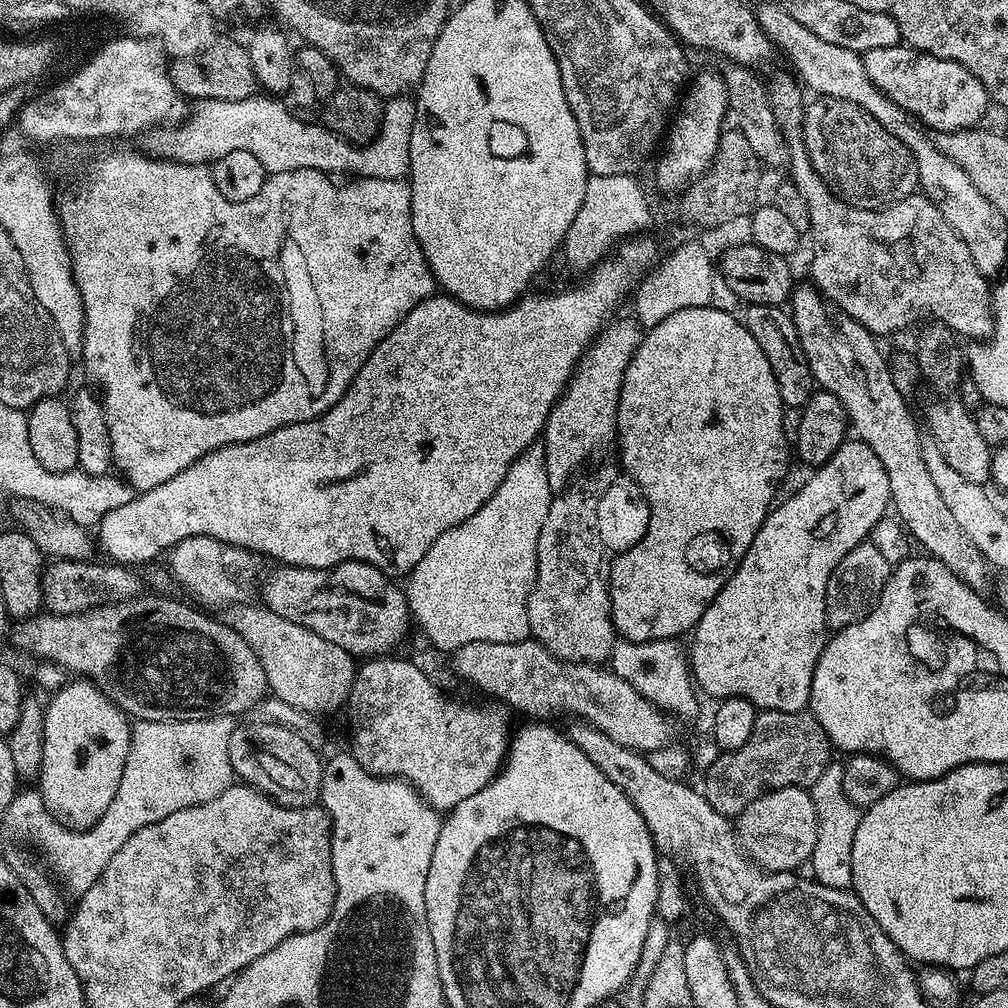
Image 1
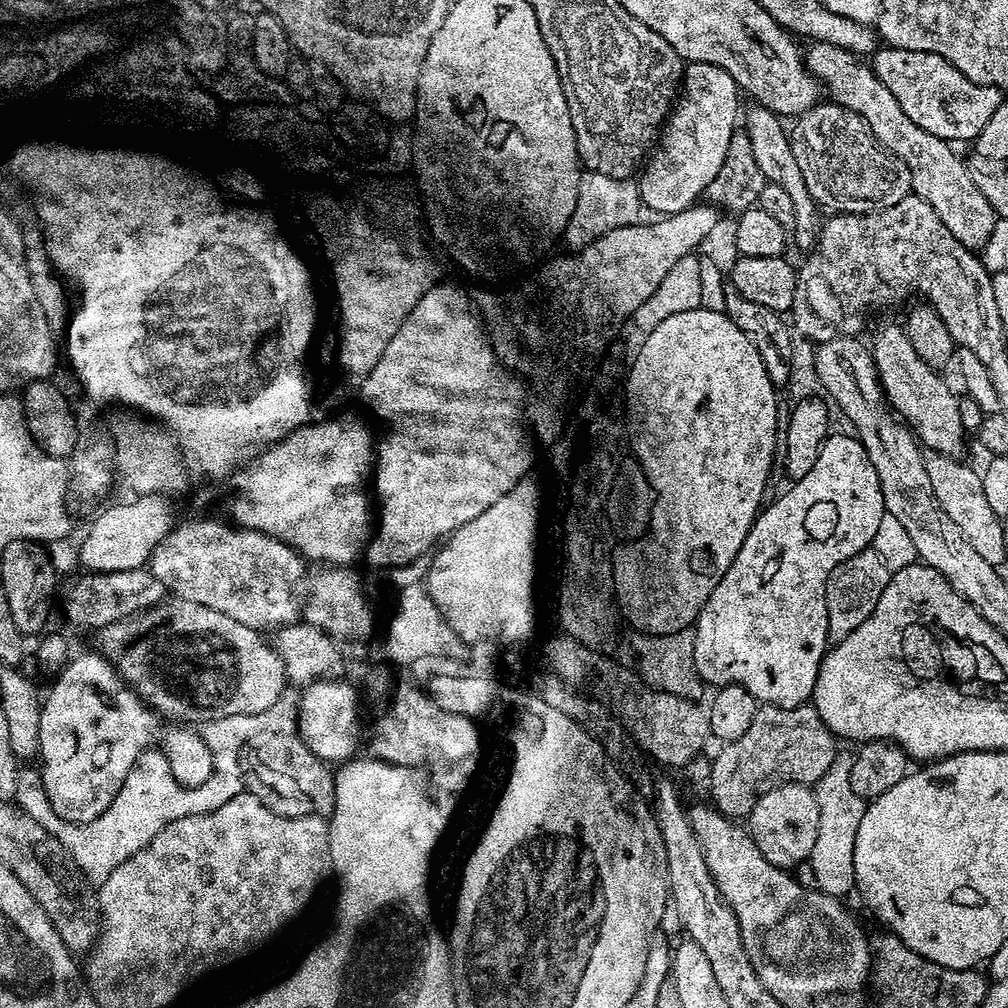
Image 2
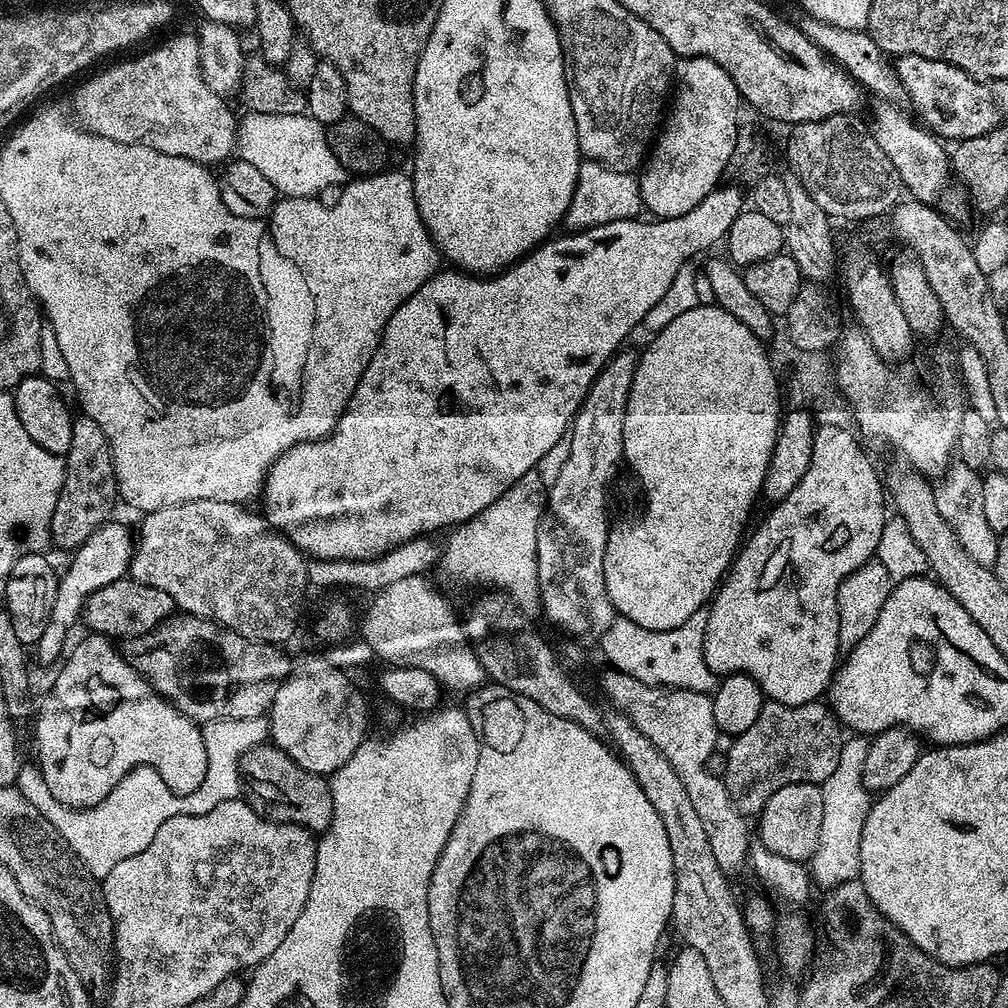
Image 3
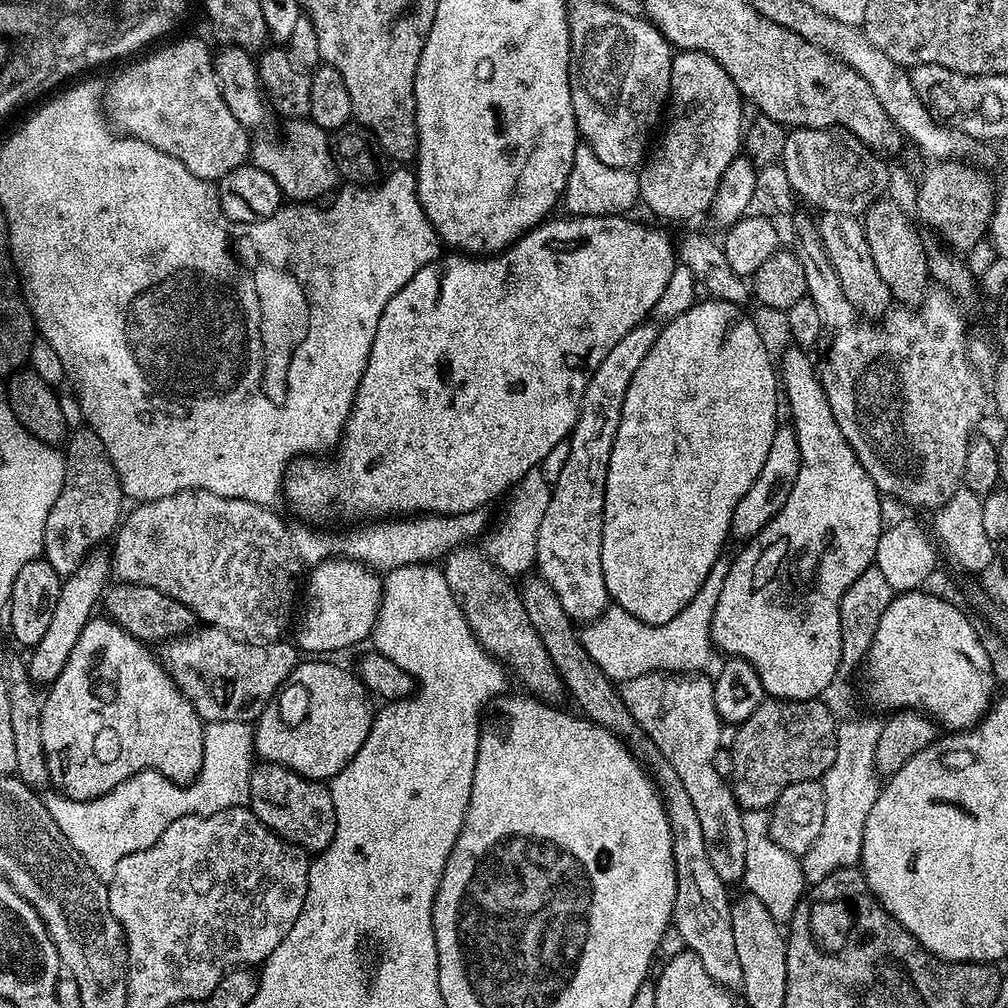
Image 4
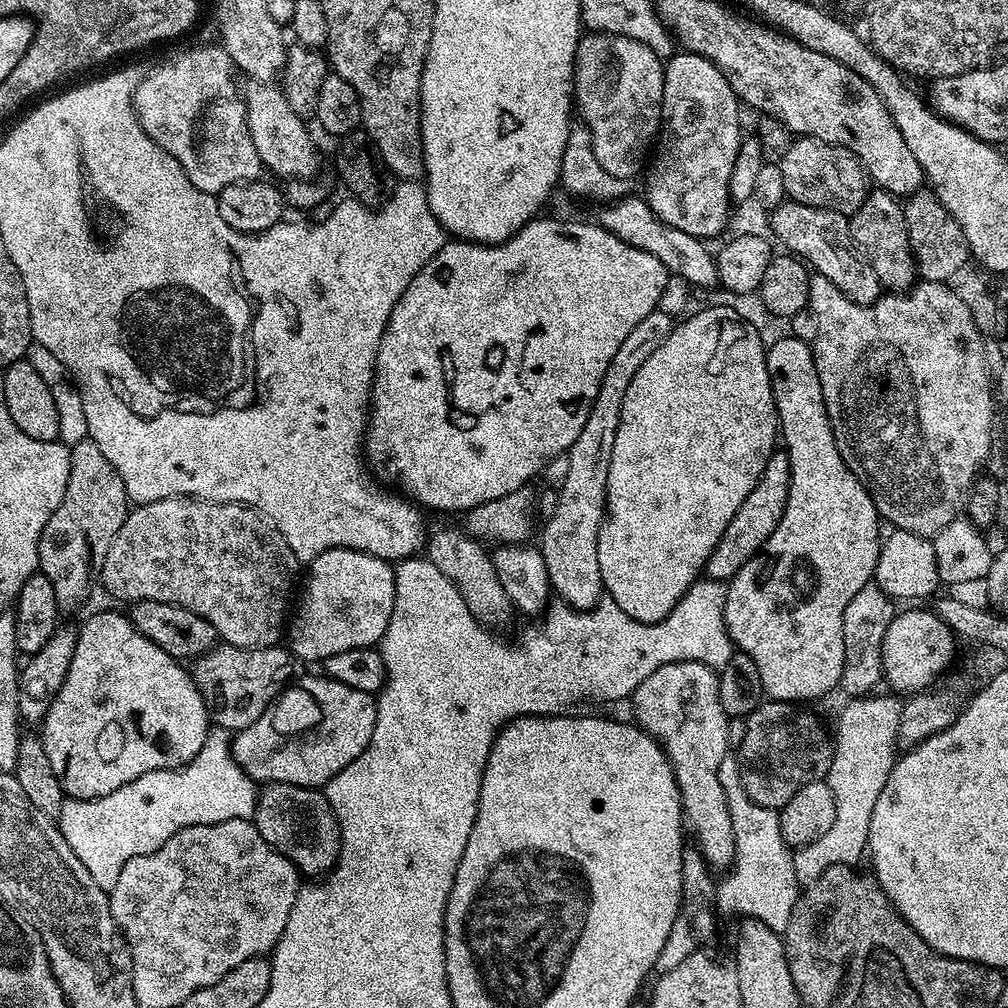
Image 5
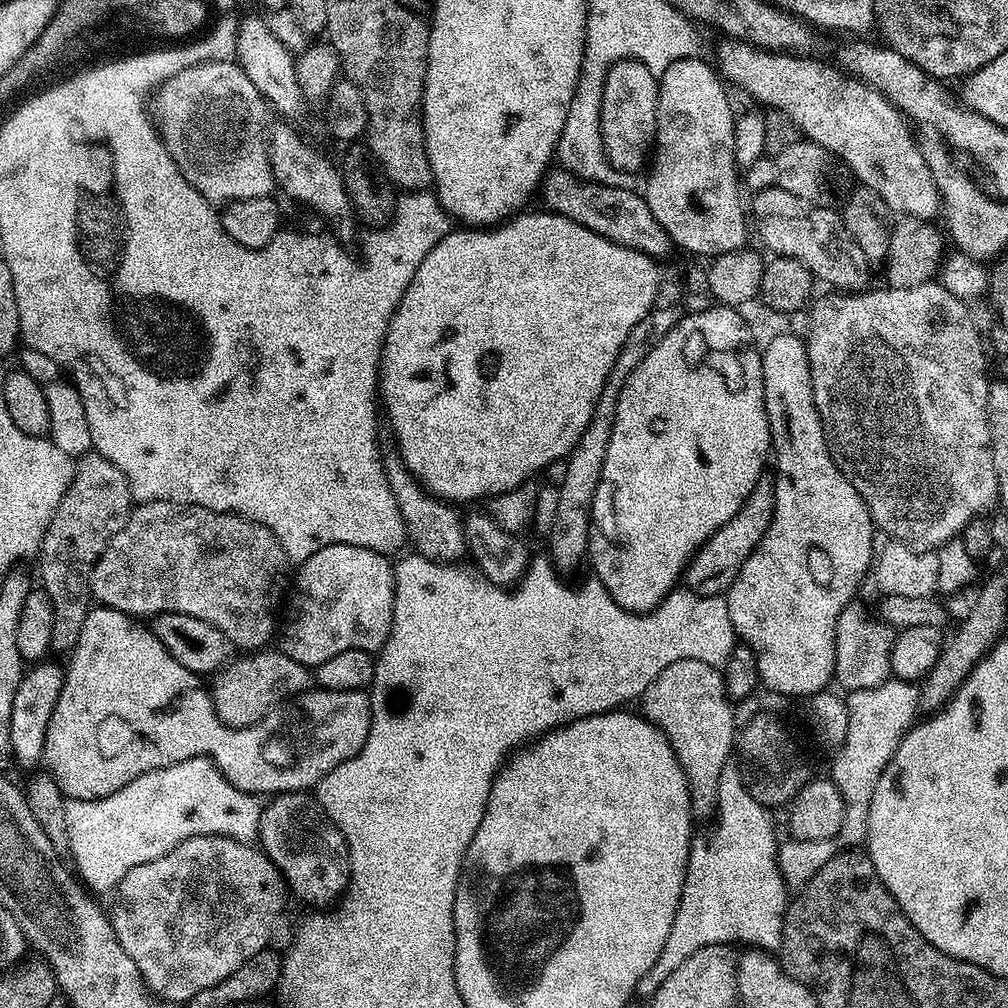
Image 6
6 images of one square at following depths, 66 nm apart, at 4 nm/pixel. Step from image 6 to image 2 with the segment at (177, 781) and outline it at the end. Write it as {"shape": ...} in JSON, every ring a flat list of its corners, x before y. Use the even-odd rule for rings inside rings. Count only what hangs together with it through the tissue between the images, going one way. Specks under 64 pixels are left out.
{"shape":[[279,707,267,708,262,710,262,714,230,714,229,716,206,721,202,726,202,735,207,751,210,753,211,763,212,760,216,763,216,773,213,776,211,773,198,788,184,788,172,777,172,771,163,751,145,750,141,752,136,759,136,764,126,774,122,786,116,791,114,802,110,802,108,809,102,814,98,814,98,818,82,824,82,848,86,844,84,840,88,840,88,834,90,834,90,852,98,852,98,854,92,854,92,856,104,856,104,868,114,871,119,864,128,860,133,853,144,848,152,840,154,834,160,832,171,820,177,820,183,816,202,814,222,806,222,802,226,802,234,795,234,788,231,788,231,784,235,782,236,771,240,768,239,762,236,761,240,756,240,748,242,756,242,749,249,740,263,737,263,732,270,731,279,722,280,711]]}

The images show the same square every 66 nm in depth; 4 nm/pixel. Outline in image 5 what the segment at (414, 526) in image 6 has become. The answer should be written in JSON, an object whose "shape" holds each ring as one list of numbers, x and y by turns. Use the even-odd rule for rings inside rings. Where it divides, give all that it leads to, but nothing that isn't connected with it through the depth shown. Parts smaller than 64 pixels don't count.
{"shape":[[444,528,433,536,431,533,426,540,426,558,438,566,438,570,442,570,442,574,446,574,454,586,458,586,466,606,470,606,476,620,485,626,506,623,514,615,514,609,506,590,502,590,502,582,498,582,489,549,484,549,487,547,481,541,456,528]]}

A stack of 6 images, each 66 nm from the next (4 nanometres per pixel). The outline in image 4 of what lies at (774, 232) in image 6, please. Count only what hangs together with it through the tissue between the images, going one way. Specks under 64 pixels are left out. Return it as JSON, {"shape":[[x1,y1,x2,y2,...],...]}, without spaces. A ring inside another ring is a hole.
{"shape":[[833,212,823,213,819,218,821,220,818,220,818,231,822,238,822,246,826,246,830,266,834,266,842,285,842,292,854,306,854,310,865,318,887,317,894,301,890,290,878,274,878,267,874,266,874,258,870,255,863,223,855,216]]}

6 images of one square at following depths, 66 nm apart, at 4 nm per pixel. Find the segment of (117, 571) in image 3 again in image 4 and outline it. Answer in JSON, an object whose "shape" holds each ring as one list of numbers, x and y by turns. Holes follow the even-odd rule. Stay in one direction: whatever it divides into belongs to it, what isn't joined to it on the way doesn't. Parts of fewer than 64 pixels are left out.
{"shape":[[99,551,91,552,82,562,80,569,61,583,58,606,54,606,50,626,46,626,46,635,26,656,28,677,36,686,51,686,58,674,62,674,66,662,70,659,70,650,74,650,78,642,78,634,82,634,88,621,93,619,92,606,95,602,97,605,106,588,104,572,100,569,100,555]]}

